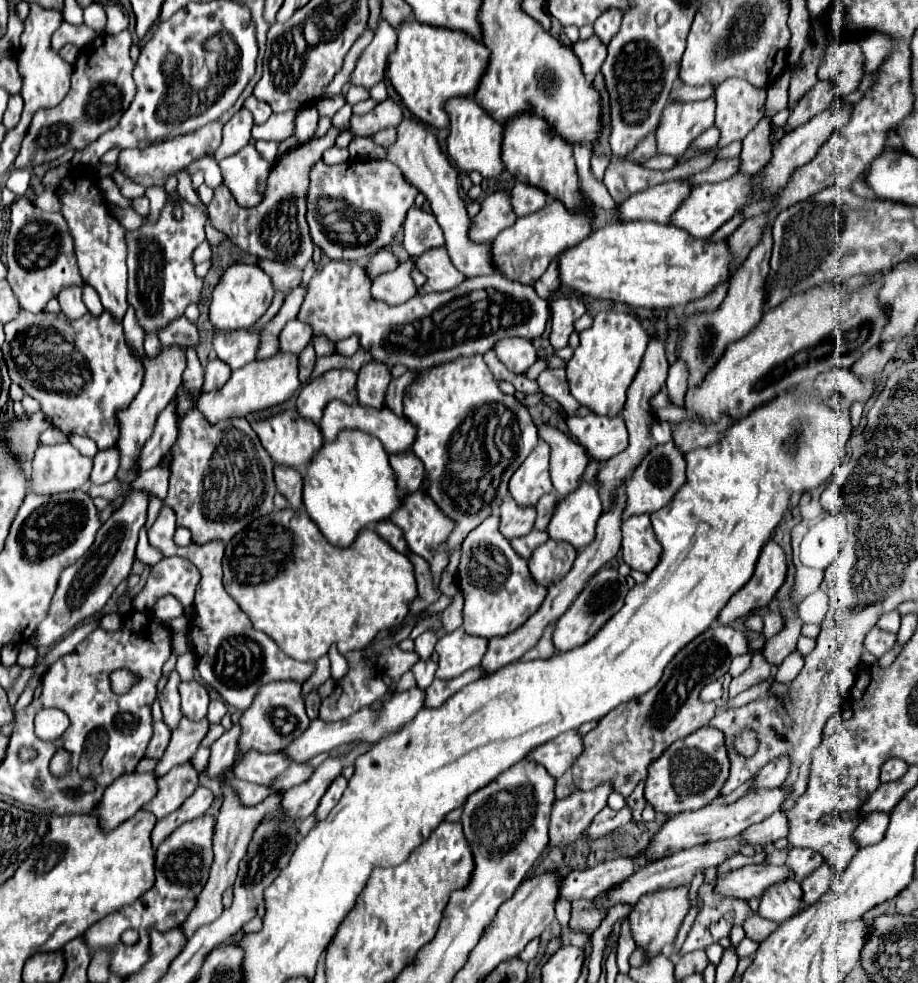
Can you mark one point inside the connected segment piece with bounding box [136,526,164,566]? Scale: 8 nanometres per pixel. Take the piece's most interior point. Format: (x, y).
(145, 551)

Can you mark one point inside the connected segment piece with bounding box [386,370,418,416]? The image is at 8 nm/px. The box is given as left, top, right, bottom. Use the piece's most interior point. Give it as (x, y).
(395, 395)

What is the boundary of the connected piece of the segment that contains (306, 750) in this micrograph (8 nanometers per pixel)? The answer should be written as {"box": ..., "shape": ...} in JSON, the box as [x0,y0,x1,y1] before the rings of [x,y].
{"box":[286,688,426,762],"shape":[[[412,688],[408,692],[396,692],[380,708],[366,706],[360,712],[356,712],[354,716],[350,716],[348,720],[340,720],[340,722],[312,720],[308,730],[304,732],[304,736],[300,736],[300,740],[296,740],[296,744],[290,744],[286,748],[286,754],[296,762],[304,762],[304,760],[314,758],[320,752],[330,752],[342,744],[350,744],[350,742],[358,742],[358,740],[368,742],[368,744],[376,744],[384,736],[400,732],[408,722],[412,722],[414,716],[418,714],[418,710],[424,708],[424,700],[426,700],[426,692],[422,688]]]}

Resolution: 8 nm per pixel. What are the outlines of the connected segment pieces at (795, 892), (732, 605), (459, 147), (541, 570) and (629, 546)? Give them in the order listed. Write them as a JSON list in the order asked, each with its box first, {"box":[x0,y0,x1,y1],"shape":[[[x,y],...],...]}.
[{"box":[760,880,802,922],"shape":[[[784,880],[782,884],[774,884],[764,890],[760,898],[760,916],[784,922],[794,916],[802,908],[802,888],[794,880]]]},{"box":[716,540,788,626],"shape":[[[770,540],[760,552],[752,580],[740,592],[736,592],[736,596],[732,596],[732,600],[722,608],[716,622],[720,626],[728,626],[736,620],[746,620],[756,608],[768,606],[784,584],[786,570],[788,564],[784,550]]]},{"box":[444,96,504,178],"shape":[[[460,96],[454,100],[448,100],[444,104],[444,110],[448,114],[450,126],[448,126],[448,138],[446,138],[446,150],[450,160],[456,164],[456,168],[464,172],[478,170],[484,178],[494,178],[502,172],[504,164],[500,160],[500,144],[502,144],[502,124],[498,124],[484,108],[480,108],[472,96]]]},{"box":[528,538,576,588],"shape":[[[548,538],[532,552],[528,568],[532,578],[548,588],[558,582],[568,568],[572,568],[572,560],[576,560],[576,548],[572,544]]]},{"box":[622,516,662,574],"shape":[[[632,516],[622,524],[624,562],[638,572],[650,574],[662,556],[662,546],[650,524],[650,516]]]}]

